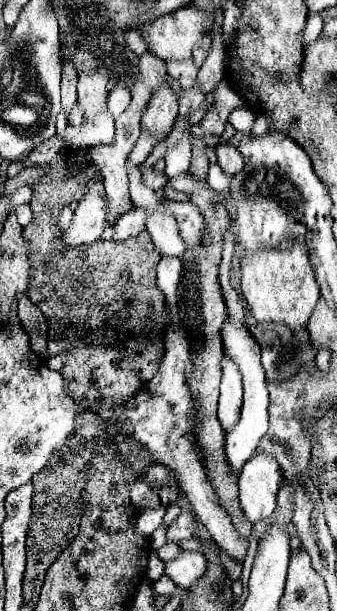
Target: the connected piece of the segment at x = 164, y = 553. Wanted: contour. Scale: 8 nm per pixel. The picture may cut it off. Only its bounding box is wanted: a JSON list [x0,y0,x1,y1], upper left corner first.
[158,543,182,563]

